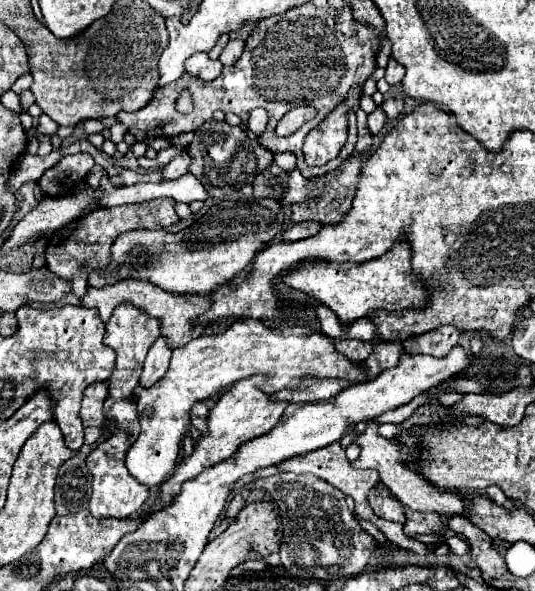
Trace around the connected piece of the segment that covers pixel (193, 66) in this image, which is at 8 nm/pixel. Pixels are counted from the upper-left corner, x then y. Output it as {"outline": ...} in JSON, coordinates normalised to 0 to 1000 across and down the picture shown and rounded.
{"outline":[[[359,91],[348,102],[348,122],[363,125],[366,132],[393,139],[400,132],[407,132],[407,125],[415,122],[415,108],[411,102],[396,102],[389,98],[389,91]]]}

